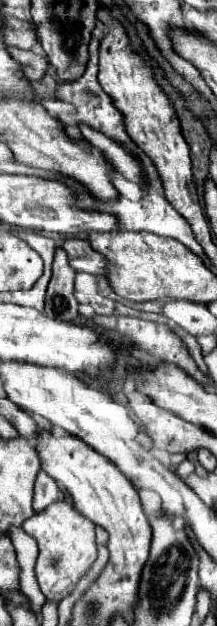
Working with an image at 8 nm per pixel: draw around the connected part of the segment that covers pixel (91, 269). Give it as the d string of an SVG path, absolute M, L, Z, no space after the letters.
M66 239L62 247L68 253L70 267L76 271L86 271L92 275L108 275L108 259L102 253L96 253L88 241L82 239Z

